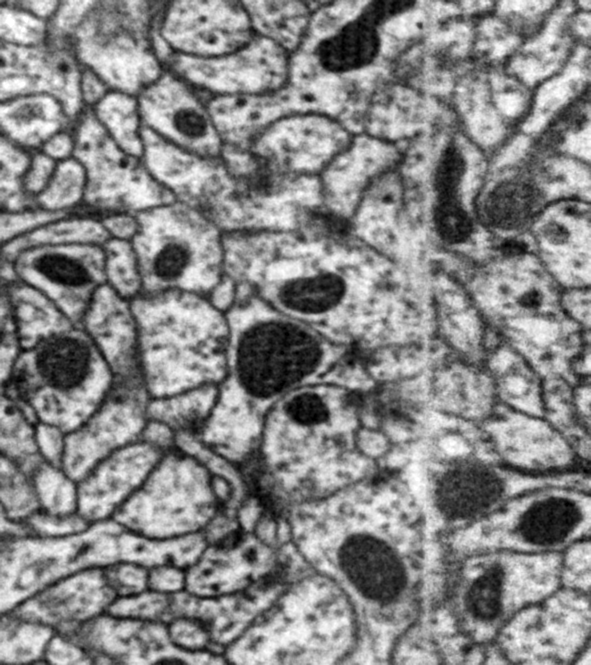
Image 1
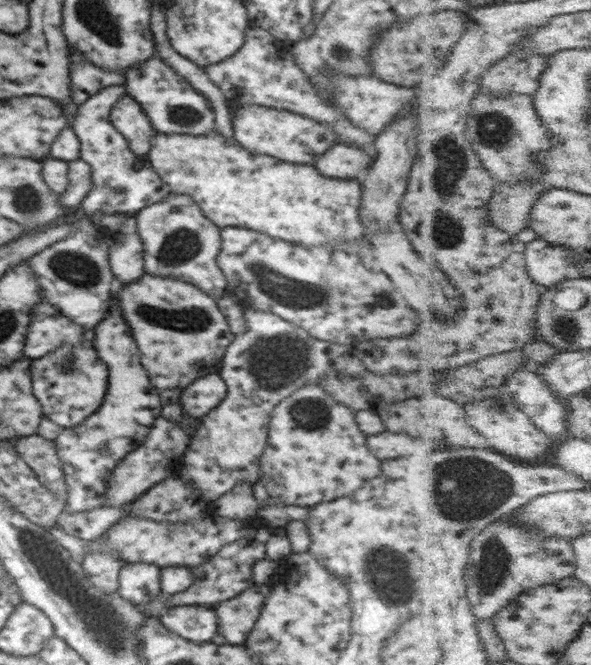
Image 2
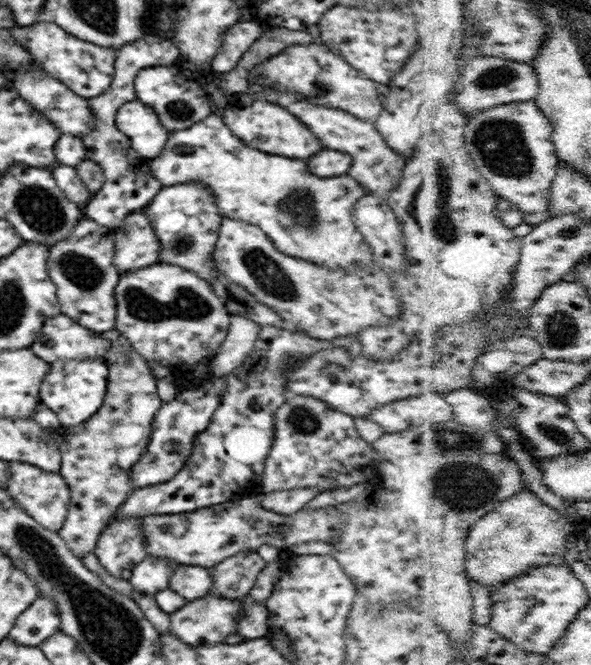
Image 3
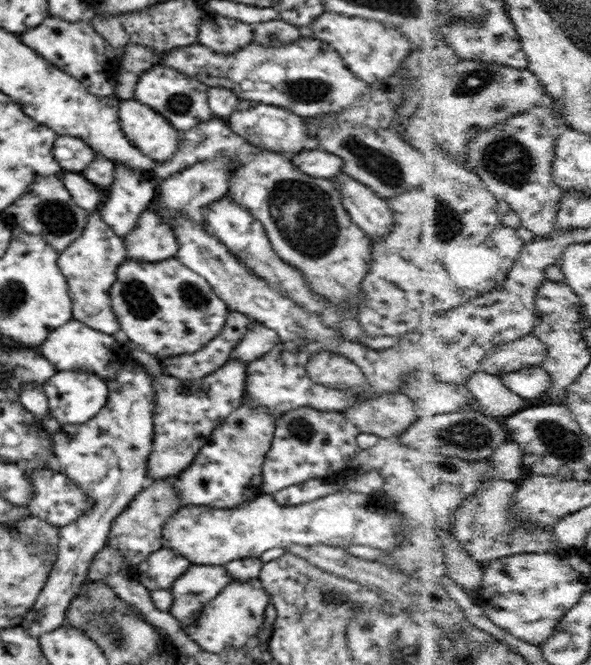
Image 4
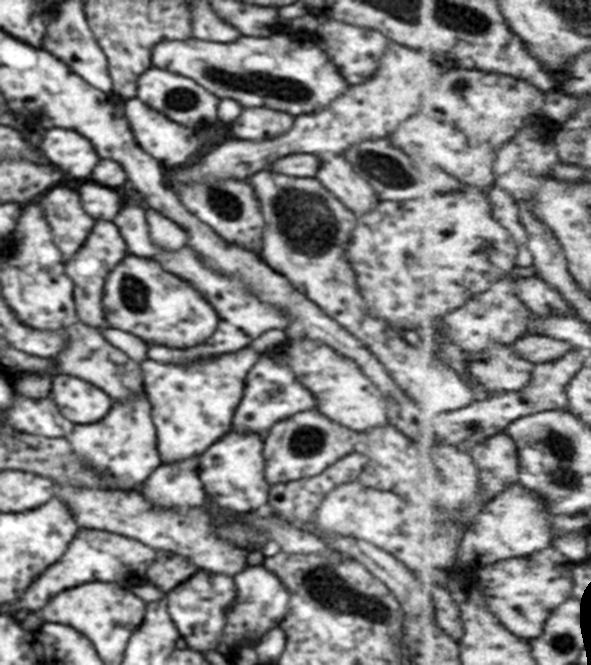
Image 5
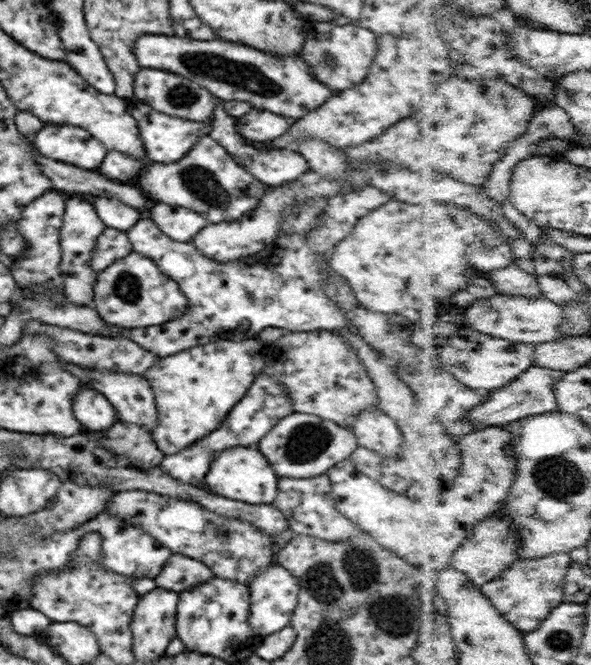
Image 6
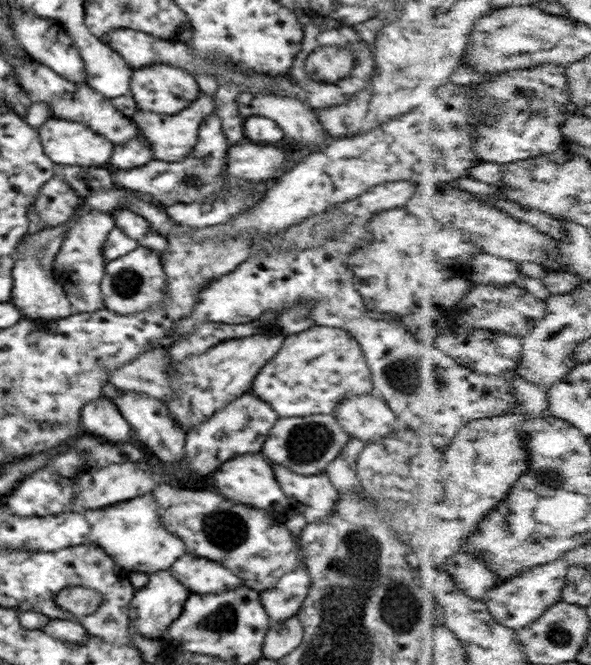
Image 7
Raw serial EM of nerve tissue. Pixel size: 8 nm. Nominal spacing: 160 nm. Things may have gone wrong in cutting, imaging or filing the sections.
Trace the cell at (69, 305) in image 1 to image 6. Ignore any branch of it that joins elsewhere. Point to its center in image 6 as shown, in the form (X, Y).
(114, 244)

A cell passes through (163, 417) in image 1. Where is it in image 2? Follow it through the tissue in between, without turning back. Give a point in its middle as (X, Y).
(203, 395)

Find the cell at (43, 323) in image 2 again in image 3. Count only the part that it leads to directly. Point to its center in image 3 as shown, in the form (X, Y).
(61, 339)

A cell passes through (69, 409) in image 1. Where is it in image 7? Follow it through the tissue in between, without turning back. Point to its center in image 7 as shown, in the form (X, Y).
(102, 417)

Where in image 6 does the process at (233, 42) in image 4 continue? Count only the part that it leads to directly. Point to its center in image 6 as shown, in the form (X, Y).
(187, 25)

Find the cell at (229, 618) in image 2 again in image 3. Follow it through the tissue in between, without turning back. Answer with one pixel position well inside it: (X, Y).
(255, 624)

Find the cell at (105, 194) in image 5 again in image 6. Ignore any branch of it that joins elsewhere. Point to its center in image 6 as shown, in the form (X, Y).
(115, 215)

